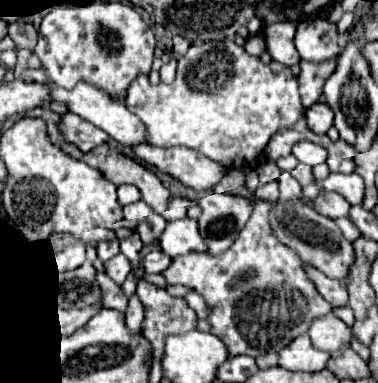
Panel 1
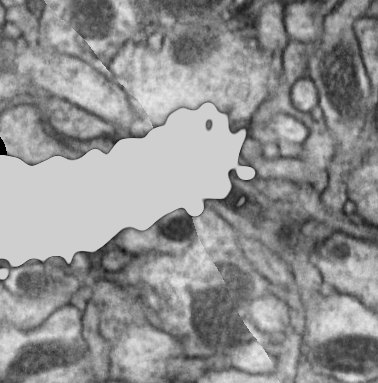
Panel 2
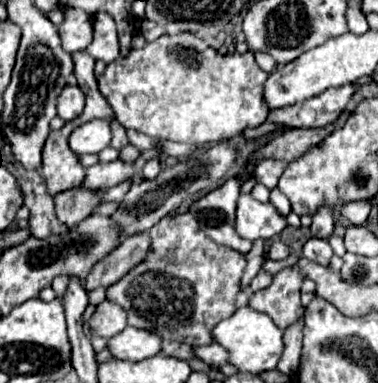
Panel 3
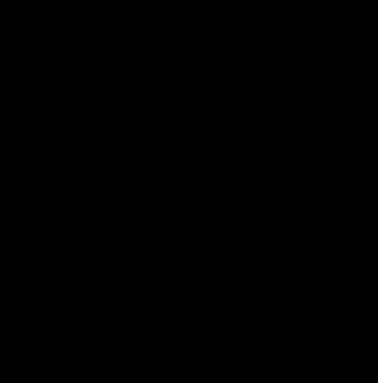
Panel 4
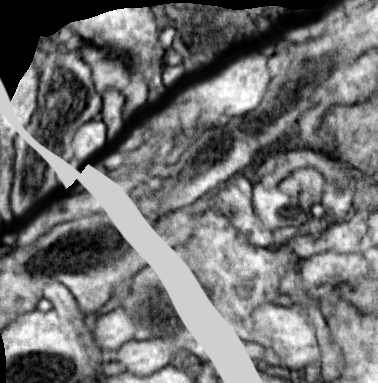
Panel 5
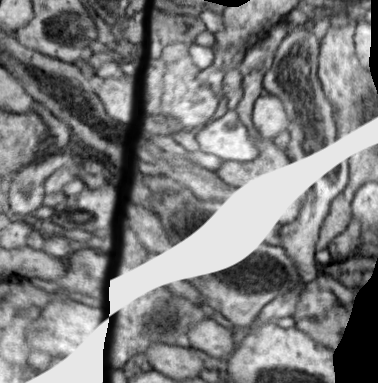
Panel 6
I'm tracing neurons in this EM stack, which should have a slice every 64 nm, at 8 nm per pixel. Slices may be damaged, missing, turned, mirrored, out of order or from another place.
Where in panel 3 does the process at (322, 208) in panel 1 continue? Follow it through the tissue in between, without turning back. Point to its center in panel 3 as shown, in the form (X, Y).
(116, 193)

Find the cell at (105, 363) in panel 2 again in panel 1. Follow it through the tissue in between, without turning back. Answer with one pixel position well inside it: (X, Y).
(134, 316)

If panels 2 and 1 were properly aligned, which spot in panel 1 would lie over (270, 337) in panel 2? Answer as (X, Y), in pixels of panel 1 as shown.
(325, 353)

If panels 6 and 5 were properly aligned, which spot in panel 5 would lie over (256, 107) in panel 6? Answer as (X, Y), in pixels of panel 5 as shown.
(103, 133)

